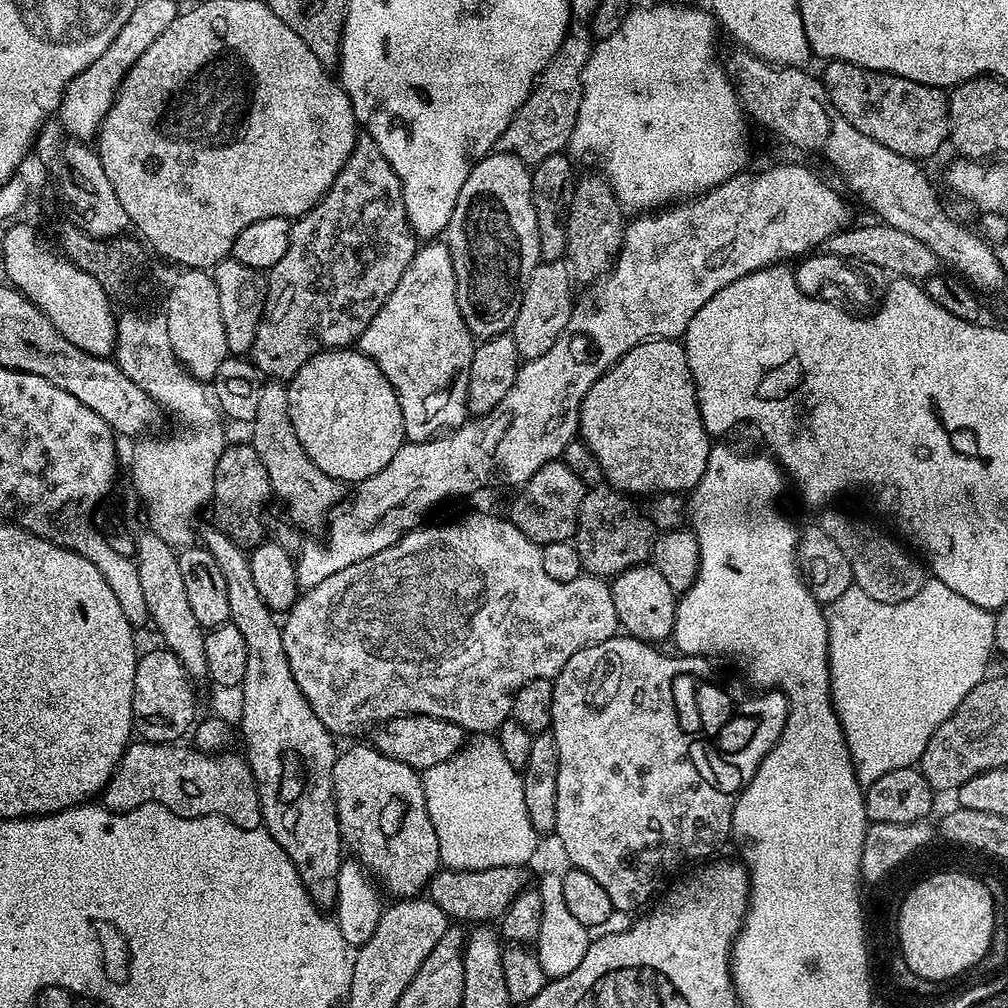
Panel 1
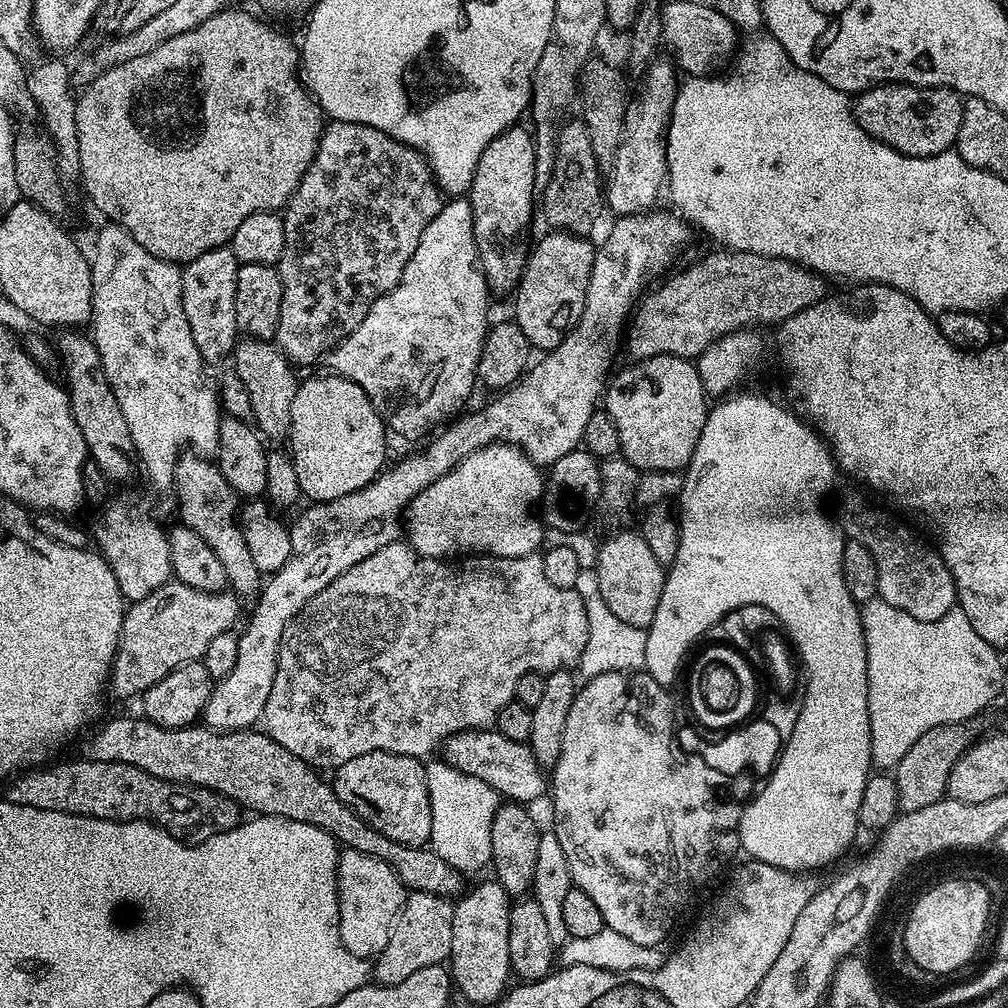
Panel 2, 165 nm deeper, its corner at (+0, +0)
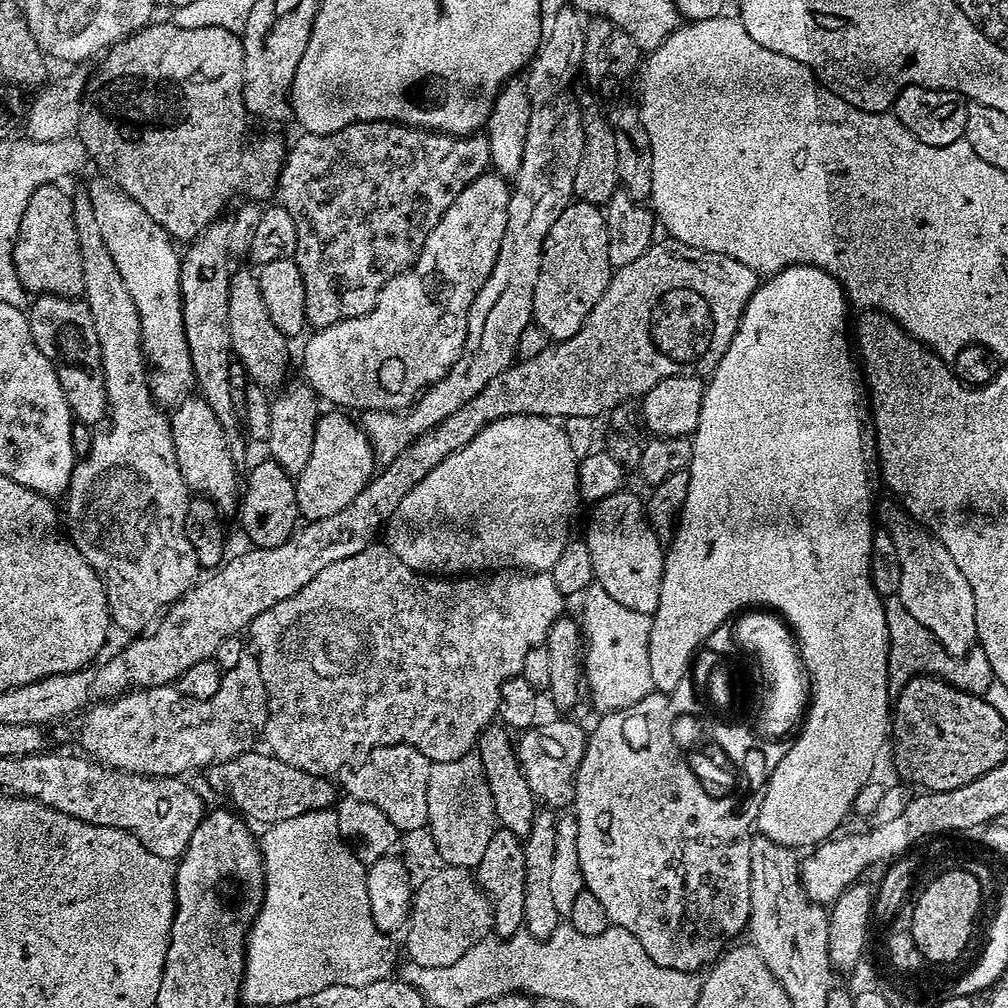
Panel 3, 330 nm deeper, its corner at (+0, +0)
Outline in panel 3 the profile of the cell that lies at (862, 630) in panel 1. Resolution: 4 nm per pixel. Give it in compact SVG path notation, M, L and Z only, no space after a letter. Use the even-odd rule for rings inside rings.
M899 595L889 596L884 600L884 613L888 631L889 689L902 689L906 686L906 682L925 674L943 678L963 692L984 694L987 693L987 688L994 684L992 667L979 646L973 646L963 658L949 656L934 638L934 634L930 634L930 630L926 630L926 626L922 626L922 622L918 622L918 618L914 618L914 614L906 610L906 606L902 606Z

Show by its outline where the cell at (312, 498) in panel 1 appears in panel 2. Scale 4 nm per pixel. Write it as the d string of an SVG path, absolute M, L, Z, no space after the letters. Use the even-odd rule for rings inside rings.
M241 339L235 347L235 358L234 370L238 378L242 378L242 386L246 386L250 394L252 420L255 427L269 441L270 439L283 441L288 434L290 406L294 402L294 394L298 387L297 369L292 361L284 357L284 353L275 343L267 340Z

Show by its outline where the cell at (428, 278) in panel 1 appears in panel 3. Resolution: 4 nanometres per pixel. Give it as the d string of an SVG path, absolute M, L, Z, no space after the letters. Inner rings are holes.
M485 174L479 176L474 182L467 184L462 190L462 194L458 194L458 198L454 198L452 205L440 216L440 221L436 223L434 230L430 230L430 234L426 238L422 250L416 256L415 262L412 263L412 267L407 268L404 272L399 272L397 276L390 278L386 282L386 286L378 294L376 305L371 310L366 314L355 316L349 320L340 320L338 323L331 324L325 328L317 328L311 333L313 336L304 344L303 379L316 392L321 401L329 400L332 403L329 405L339 406L344 410L360 408L359 410L370 412L400 412L407 408L424 389L430 387L434 382L438 382L447 374L450 366L454 366L454 362L459 358L462 346L466 342L470 306L474 302L478 290L484 285L486 278L490 278L490 274L494 270L494 262L498 258L498 250L502 246L502 234L506 230L509 195L509 181L499 174Z

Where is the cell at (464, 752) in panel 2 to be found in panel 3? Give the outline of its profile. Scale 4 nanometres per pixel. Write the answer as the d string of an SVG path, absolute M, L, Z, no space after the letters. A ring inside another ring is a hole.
M556 718L552 724L552 740L544 732L539 732L539 727L533 726L519 733L518 739L515 741L516 757L520 759L520 769L526 778L526 782L530 782L530 790L536 795L537 801L544 800L549 809L564 810L572 804L572 796L576 792L576 771L584 757L584 745L586 743L585 729L580 729L578 725L571 724L568 718Z

